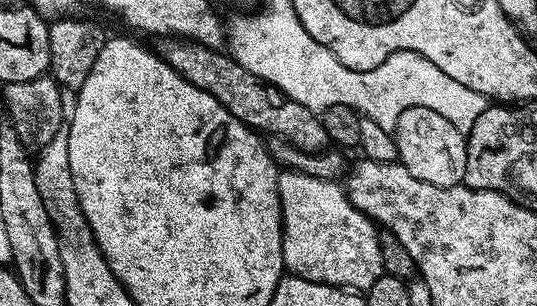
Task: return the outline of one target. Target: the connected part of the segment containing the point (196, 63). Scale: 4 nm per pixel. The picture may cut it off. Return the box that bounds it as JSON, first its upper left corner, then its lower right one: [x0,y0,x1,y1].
[162,40,326,151]

